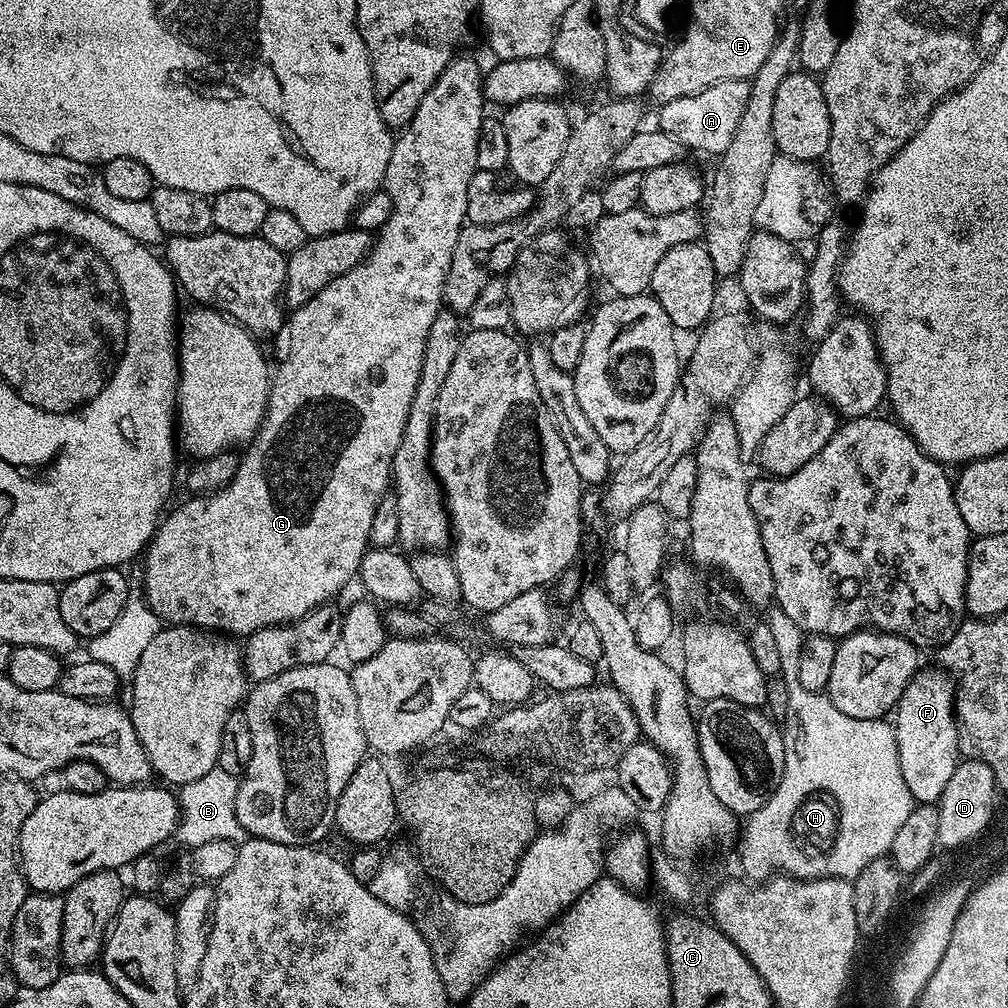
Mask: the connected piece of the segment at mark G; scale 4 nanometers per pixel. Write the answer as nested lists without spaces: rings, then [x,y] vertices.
[[[457,54],[452,57],[452,61],[446,66],[446,70],[442,70],[442,74],[438,74],[438,78],[434,82],[434,86],[430,86],[430,90],[426,90],[426,94],[422,98],[422,102],[418,102],[416,113],[413,114],[412,120],[406,127],[395,137],[392,145],[392,153],[390,154],[390,162],[386,166],[386,174],[384,175],[384,183],[382,185],[383,191],[390,194],[390,202],[392,203],[392,213],[387,222],[378,230],[378,235],[375,237],[372,249],[368,251],[368,255],[358,266],[354,266],[354,270],[346,270],[346,274],[342,274],[338,278],[326,285],[322,290],[318,290],[318,294],[314,294],[314,298],[310,298],[310,302],[306,302],[300,308],[293,308],[284,317],[284,325],[281,326],[280,331],[274,337],[274,345],[276,344],[276,360],[274,364],[274,371],[270,376],[270,383],[268,385],[268,405],[264,411],[264,420],[260,424],[260,429],[256,432],[256,437],[243,449],[242,455],[239,457],[240,465],[234,474],[233,478],[224,488],[220,488],[217,492],[209,492],[207,494],[196,494],[188,500],[185,504],[180,504],[172,513],[169,511],[167,515],[161,519],[152,540],[148,543],[146,551],[143,553],[142,561],[144,560],[144,589],[142,595],[148,605],[148,609],[155,614],[165,625],[168,626],[191,626],[217,634],[227,634],[232,638],[247,638],[252,632],[257,632],[263,628],[269,628],[275,624],[288,624],[292,620],[297,620],[306,615],[310,610],[314,610],[318,606],[335,601],[336,595],[351,582],[352,578],[359,573],[360,563],[364,553],[369,550],[368,535],[370,534],[370,521],[374,518],[374,510],[378,510],[378,502],[389,491],[390,481],[392,479],[392,459],[394,454],[398,454],[398,442],[402,442],[402,430],[406,430],[406,418],[410,414],[410,402],[414,402],[414,390],[418,388],[418,374],[422,374],[422,354],[426,350],[426,334],[430,334],[430,322],[434,322],[437,313],[442,310],[442,301],[444,299],[444,283],[446,282],[446,274],[450,270],[450,258],[454,254],[454,242],[458,242],[458,234],[464,228],[468,218],[468,211],[466,210],[466,194],[470,190],[470,178],[478,170],[476,164],[476,155],[480,152],[480,127],[484,124],[484,108],[486,109],[486,101],[484,98],[484,76],[482,75],[482,68],[480,72],[480,64],[472,56],[463,56]]]

